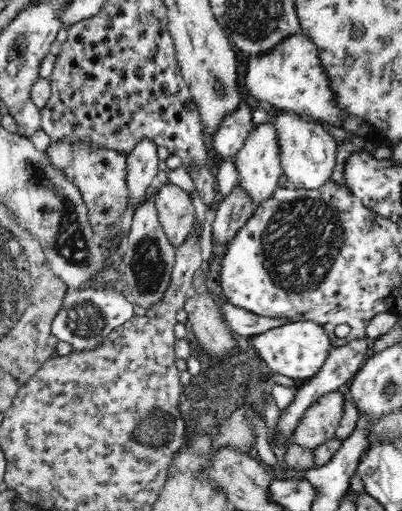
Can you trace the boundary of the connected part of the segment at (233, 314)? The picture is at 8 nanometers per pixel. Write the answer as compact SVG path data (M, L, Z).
M213 294L215 294L216 301L220 304L220 310L231 331L246 338L261 335L263 332L269 331L274 327L281 327L282 325L301 320L298 317L295 317L295 319L289 319L288 317L277 319L255 315L249 311L233 306L233 304L225 301L221 294Z

